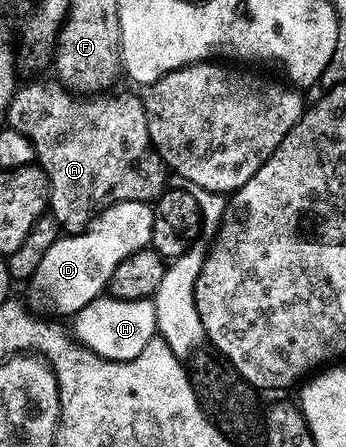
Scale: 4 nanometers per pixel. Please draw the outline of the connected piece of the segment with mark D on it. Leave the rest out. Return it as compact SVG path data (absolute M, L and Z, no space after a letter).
M115 202L96 214L91 225L80 234L59 237L45 252L45 260L29 279L35 298L45 309L74 316L107 289L113 268L133 252L150 247L154 209L146 202Z

